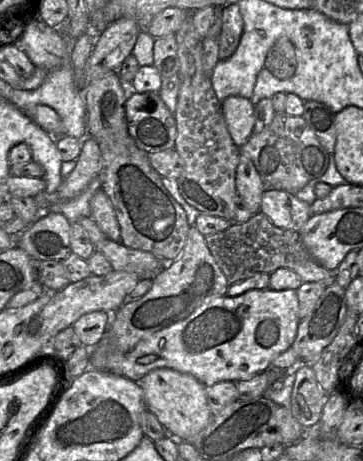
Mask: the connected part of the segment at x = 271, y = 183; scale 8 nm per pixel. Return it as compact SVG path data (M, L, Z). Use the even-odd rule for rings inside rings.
M286 112L275 113L270 125L260 133L253 133L240 148L240 153L253 162L265 190L275 189L294 195L326 172L330 158L304 118Z

